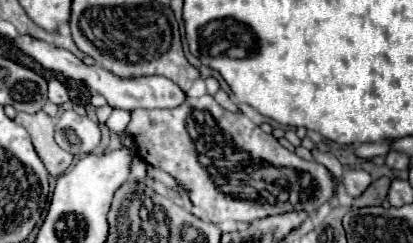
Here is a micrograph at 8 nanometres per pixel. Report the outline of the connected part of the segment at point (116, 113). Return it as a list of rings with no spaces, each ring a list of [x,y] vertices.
[[[114,109],[112,115],[108,117],[106,125],[112,133],[118,135],[118,139],[132,139],[128,133],[126,133],[126,127],[128,127],[128,121],[130,121],[130,111],[124,111],[124,109]]]

